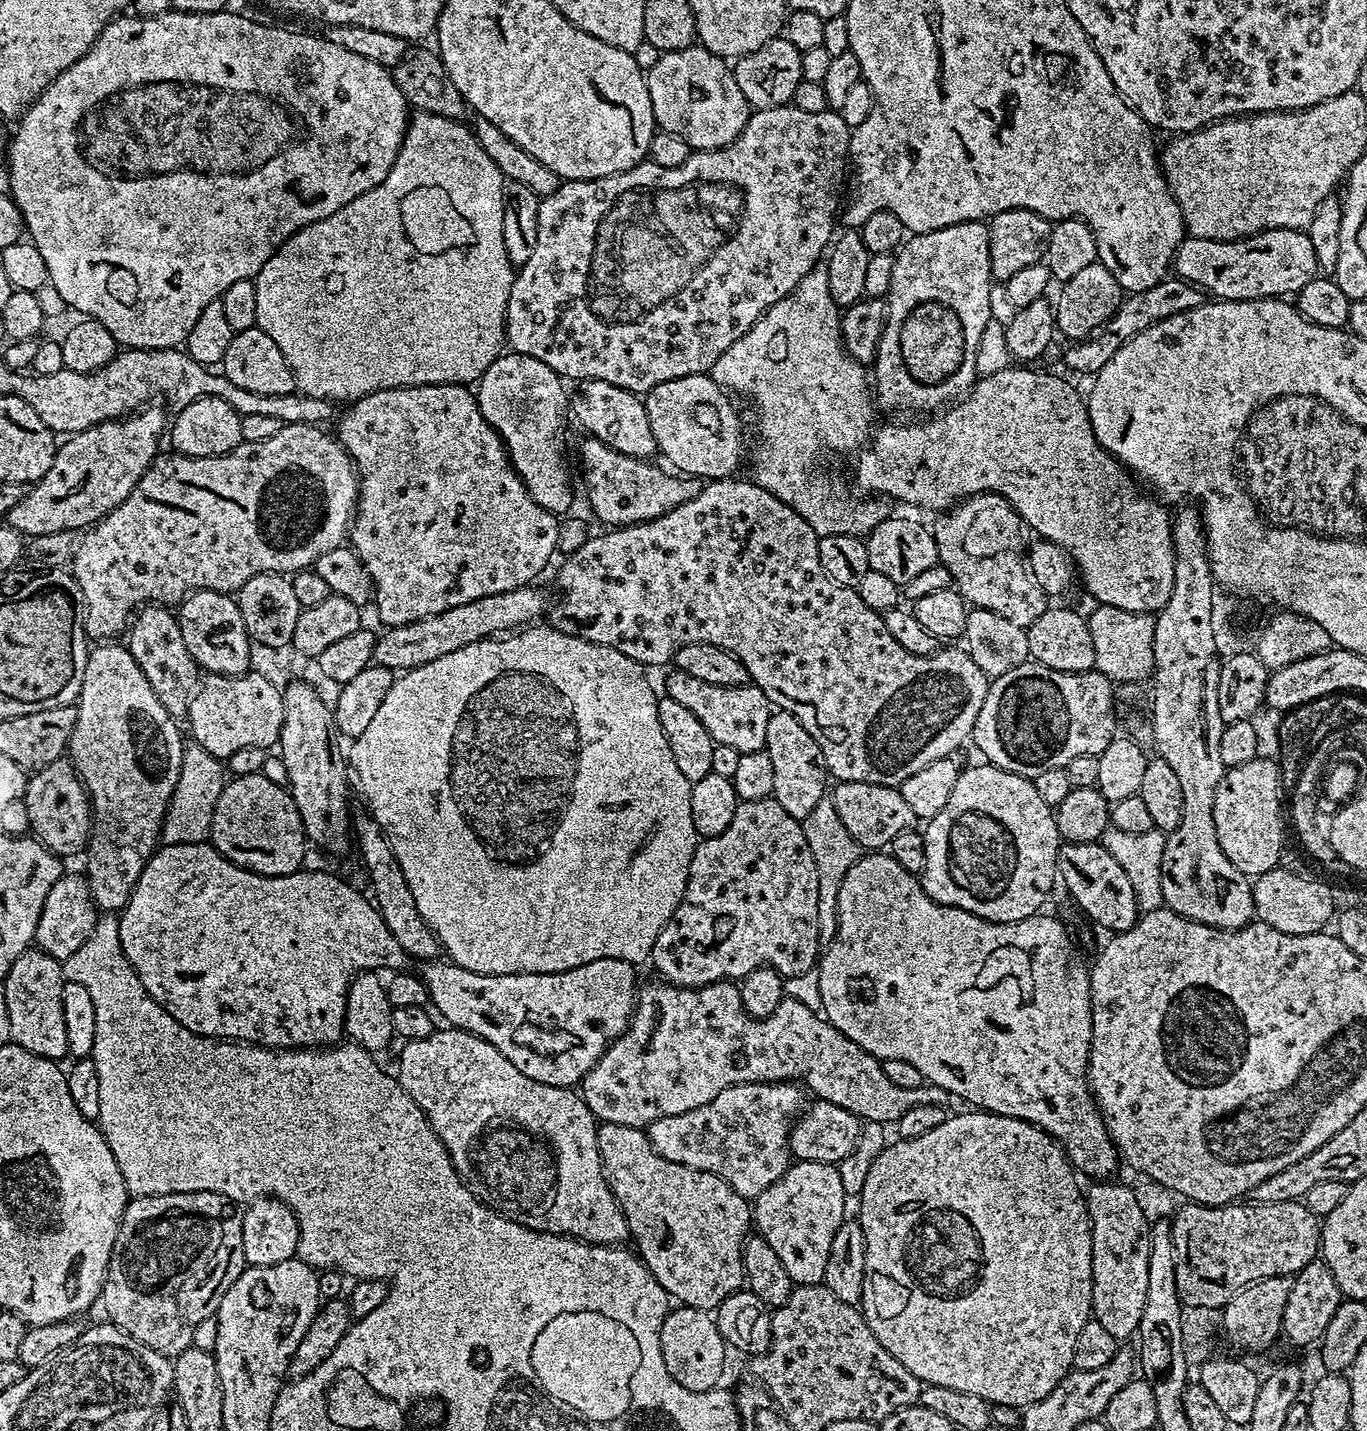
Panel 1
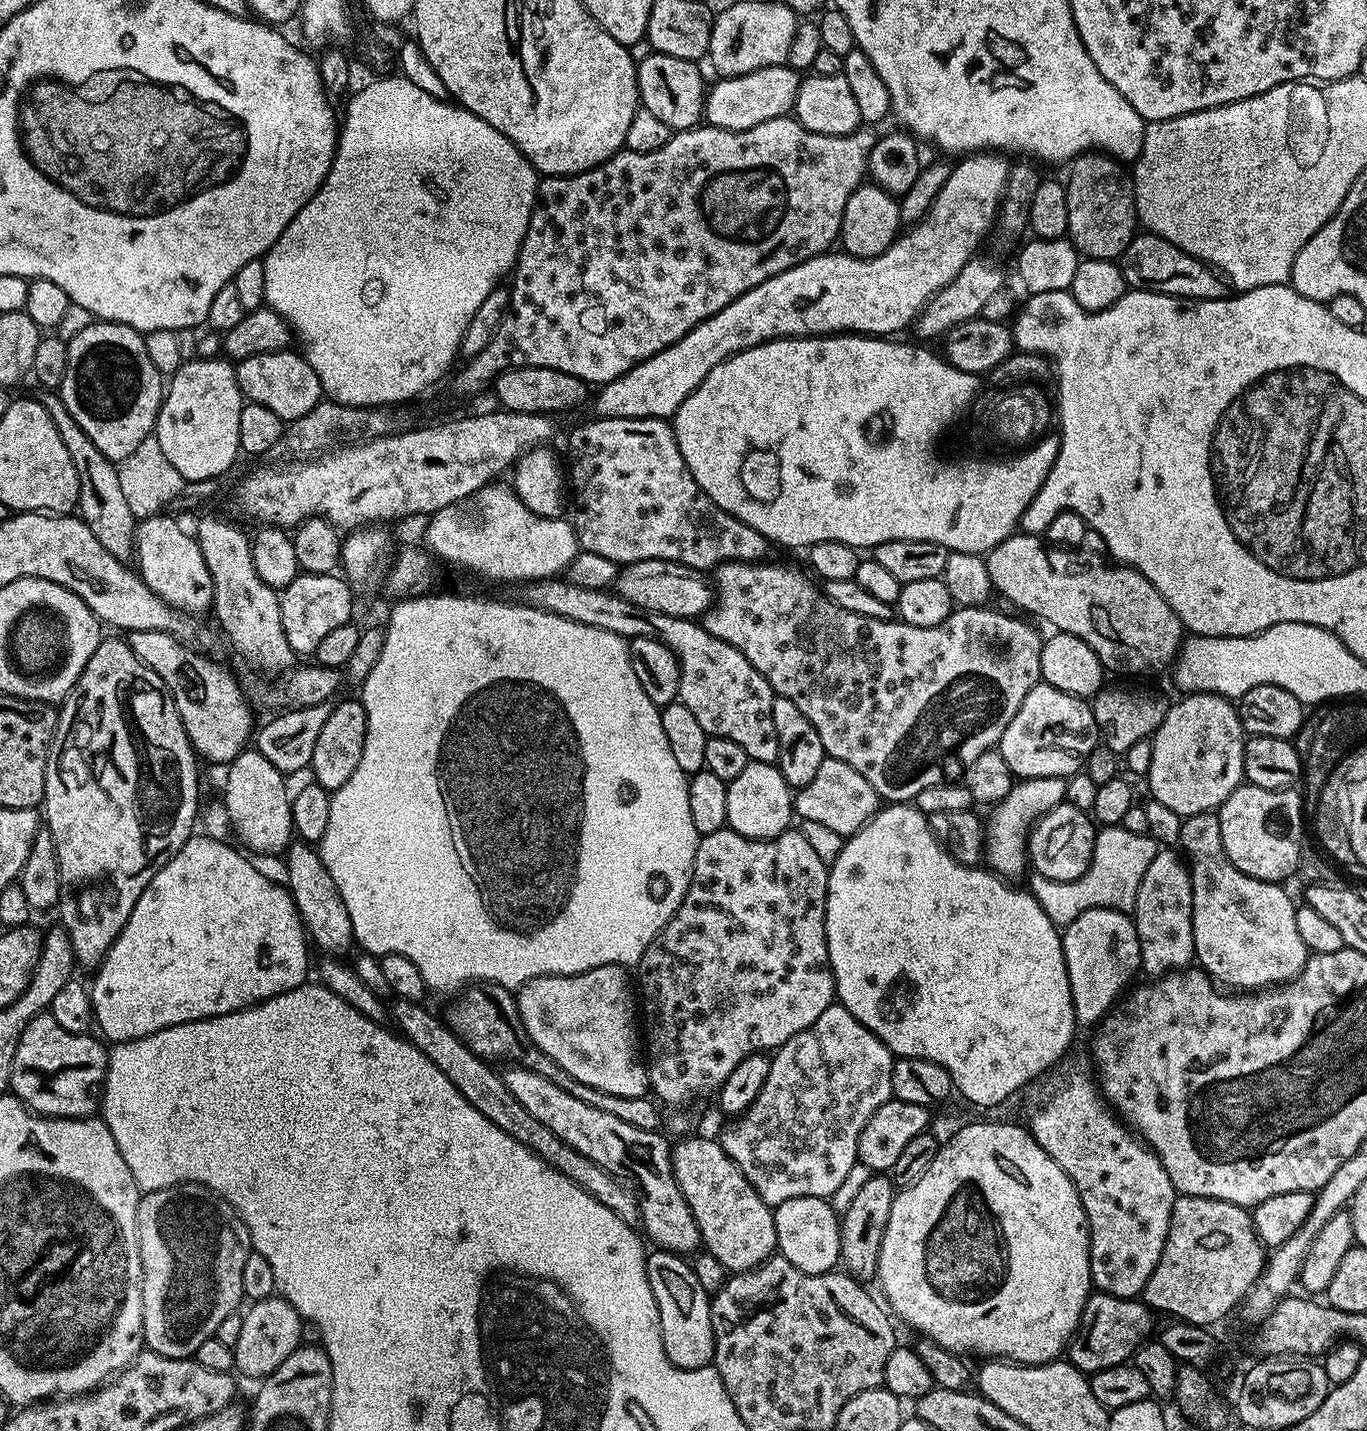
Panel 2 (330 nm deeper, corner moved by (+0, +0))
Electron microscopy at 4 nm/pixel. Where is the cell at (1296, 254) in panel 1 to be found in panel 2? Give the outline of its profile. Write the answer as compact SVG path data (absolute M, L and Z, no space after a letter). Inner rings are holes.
M1133 235L1126 250L1118 258L1120 273L1129 289L1142 292L1161 292L1167 296L1179 296L1185 300L1225 299L1226 284L1218 275L1217 269L1186 254L1178 246L1166 242L1161 236L1140 235Z

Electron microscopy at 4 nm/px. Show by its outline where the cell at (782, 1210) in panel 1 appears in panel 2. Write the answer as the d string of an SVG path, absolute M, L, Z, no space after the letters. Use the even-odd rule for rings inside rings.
M790 1198L790 1202L775 1205L772 1217L779 1255L798 1266L798 1270L806 1274L822 1274L833 1271L840 1264L840 1220L827 1199Z

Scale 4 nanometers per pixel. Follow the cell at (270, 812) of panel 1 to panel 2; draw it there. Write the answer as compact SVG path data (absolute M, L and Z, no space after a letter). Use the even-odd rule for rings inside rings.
M245 750L227 767L228 785L224 790L223 805L231 825L256 852L280 852L287 849L294 836L292 800L284 785L285 773L276 769L274 762L262 758L255 750Z

